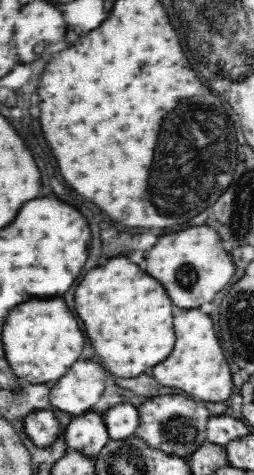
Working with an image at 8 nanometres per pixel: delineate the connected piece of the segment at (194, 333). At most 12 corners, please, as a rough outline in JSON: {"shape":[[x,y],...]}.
{"shape":[[174,312],[176,346],[154,368],[162,386],[204,402],[232,394],[214,321]]}

